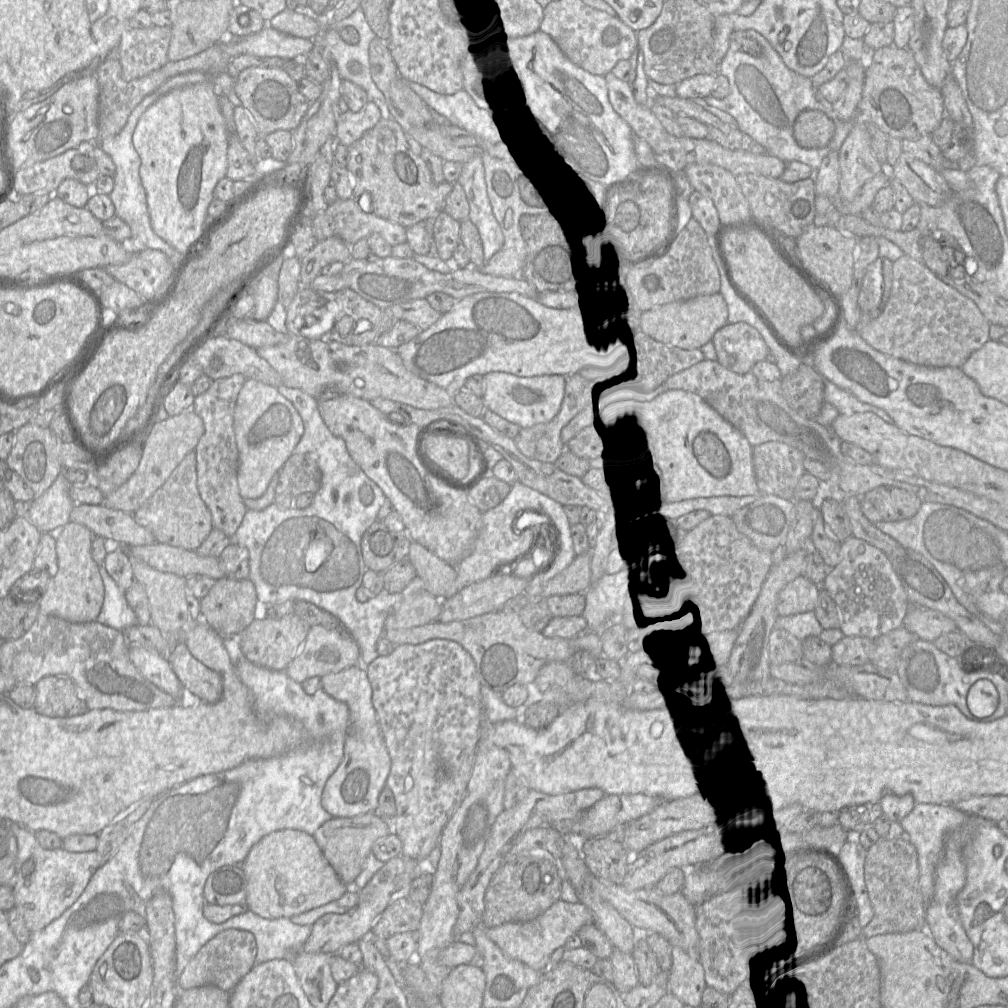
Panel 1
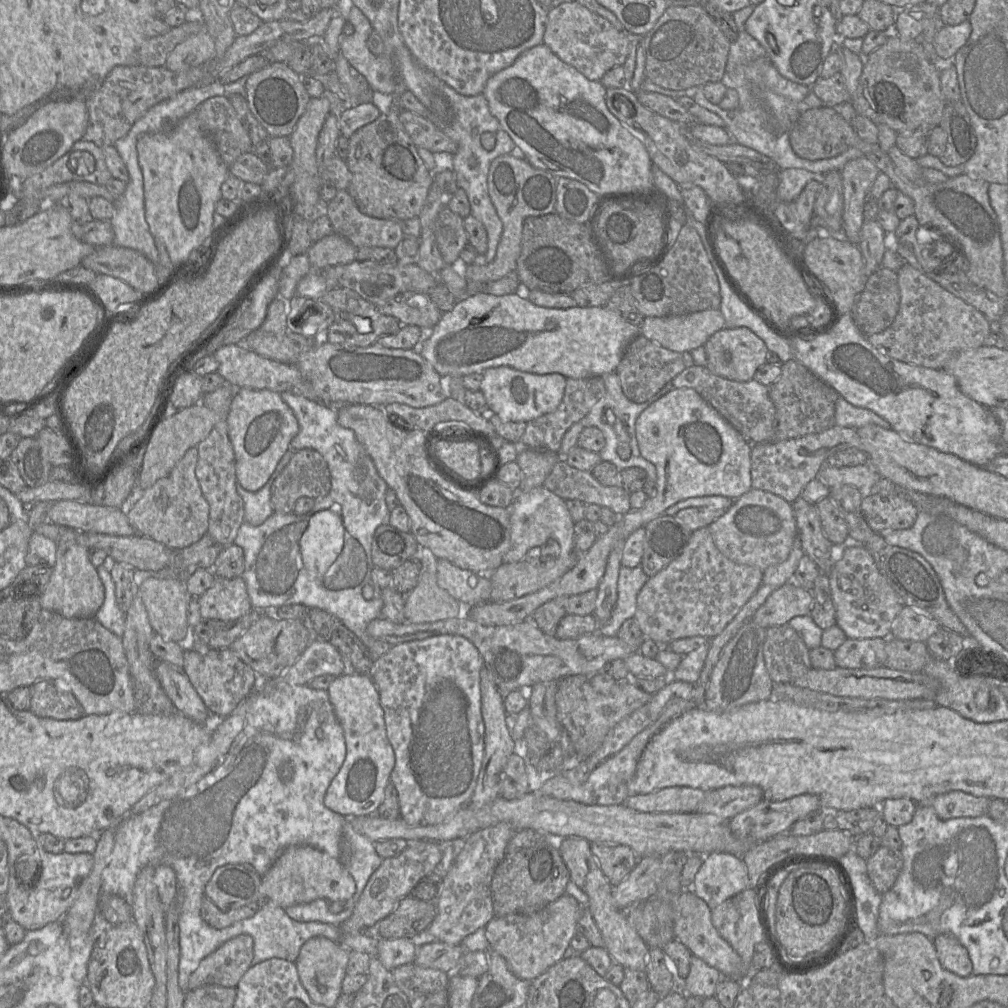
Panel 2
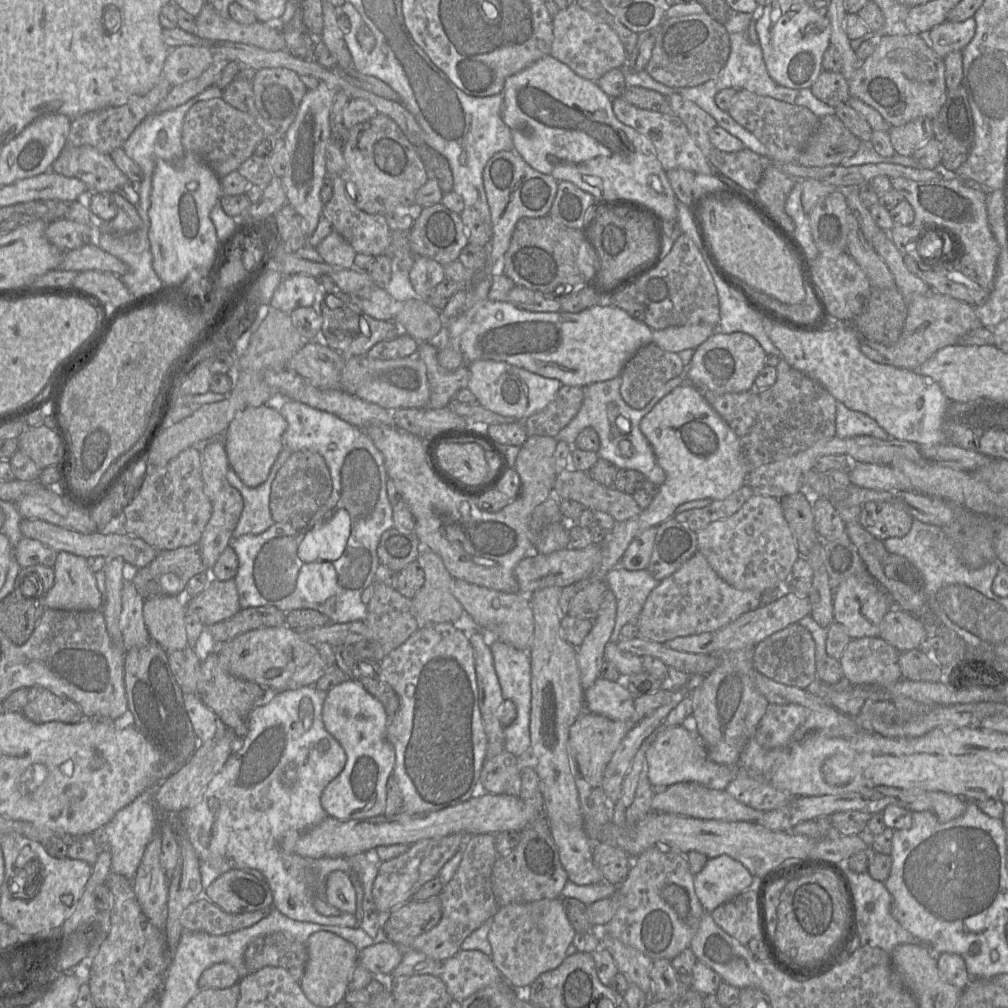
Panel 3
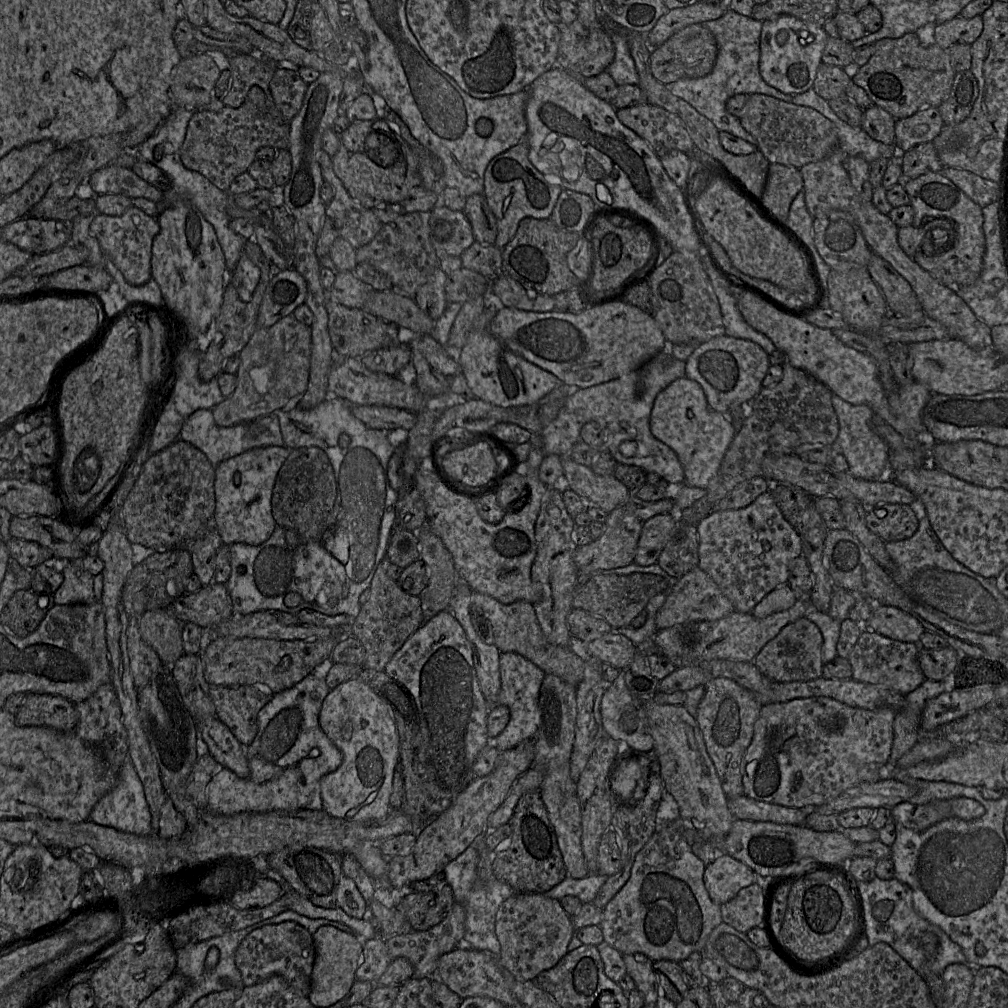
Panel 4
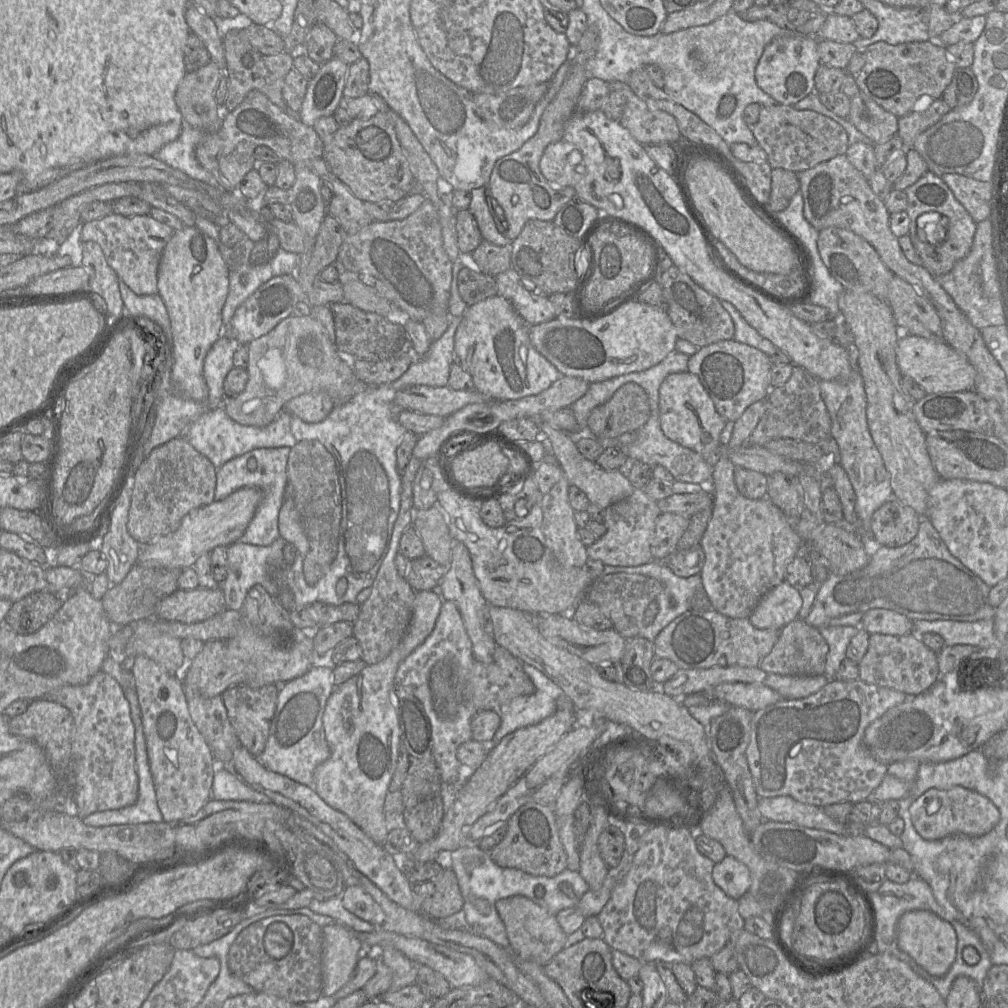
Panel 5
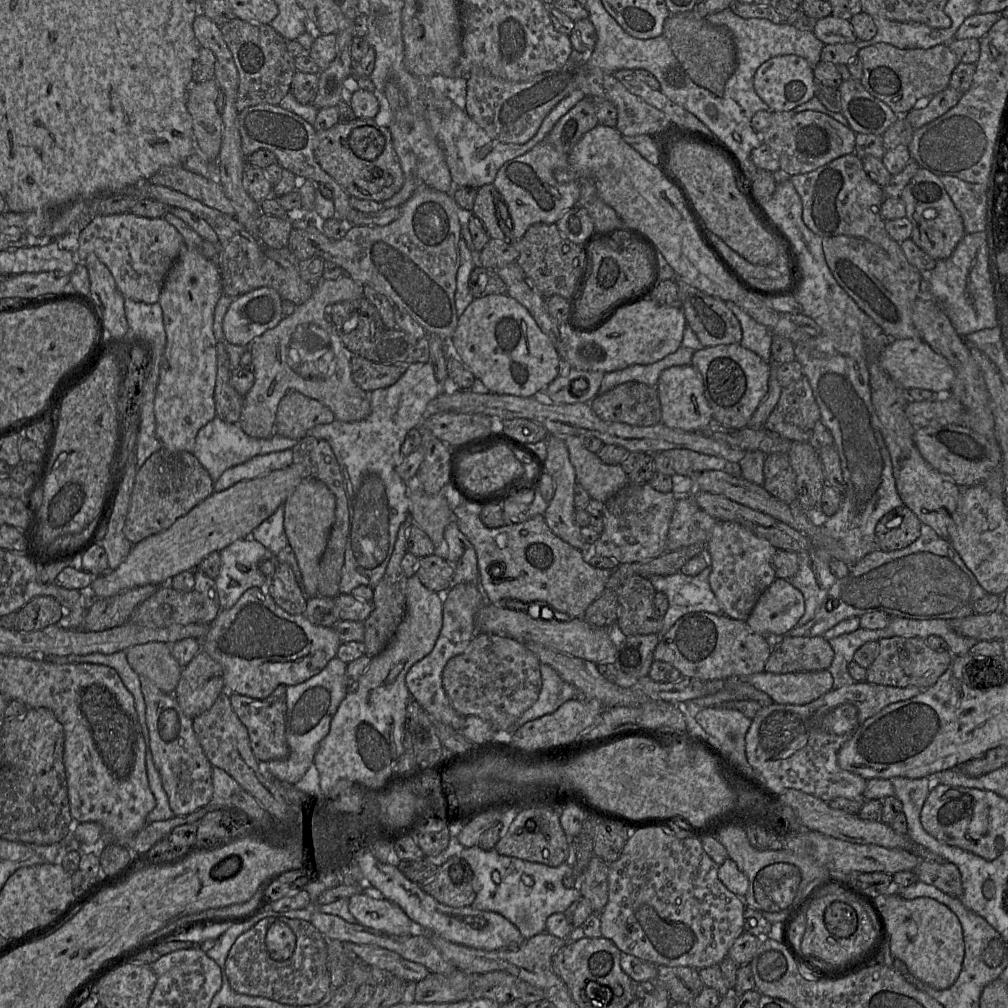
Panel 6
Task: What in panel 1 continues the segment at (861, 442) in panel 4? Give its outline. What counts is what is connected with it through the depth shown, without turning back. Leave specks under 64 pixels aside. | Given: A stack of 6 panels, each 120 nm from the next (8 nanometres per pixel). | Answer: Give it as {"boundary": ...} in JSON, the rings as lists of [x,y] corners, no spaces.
{"boundary":[[[825,380],[824,383],[824,401],[833,405],[839,414],[849,416],[855,413],[872,412],[885,422],[889,424],[893,423],[893,419],[883,409],[861,402],[854,395],[828,380]]]}

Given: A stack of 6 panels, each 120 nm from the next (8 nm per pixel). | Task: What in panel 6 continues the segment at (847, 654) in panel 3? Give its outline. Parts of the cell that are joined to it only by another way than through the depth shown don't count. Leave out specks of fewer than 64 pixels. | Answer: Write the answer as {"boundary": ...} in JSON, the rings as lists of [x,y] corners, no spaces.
{"boundary":[[[891,637],[878,641],[878,655],[866,669],[866,681],[878,685],[908,687],[916,686],[922,690],[934,685],[947,670],[951,653],[947,650],[937,652],[918,637]]]}

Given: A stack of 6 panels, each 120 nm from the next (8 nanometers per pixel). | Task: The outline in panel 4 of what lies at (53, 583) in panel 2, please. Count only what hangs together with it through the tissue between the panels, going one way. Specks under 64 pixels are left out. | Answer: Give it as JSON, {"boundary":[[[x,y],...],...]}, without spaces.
{"boundary":[[[69,561],[62,574],[64,580],[53,594],[55,604],[89,605],[96,602],[94,576],[82,568],[81,561]]]}

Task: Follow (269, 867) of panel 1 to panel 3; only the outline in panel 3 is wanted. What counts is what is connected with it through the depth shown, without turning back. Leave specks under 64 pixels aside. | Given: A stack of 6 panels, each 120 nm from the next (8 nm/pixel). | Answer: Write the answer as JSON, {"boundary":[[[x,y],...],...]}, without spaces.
{"boundary":[[[336,870],[327,876],[325,895],[328,902],[343,913],[355,914],[356,890],[347,872]]]}

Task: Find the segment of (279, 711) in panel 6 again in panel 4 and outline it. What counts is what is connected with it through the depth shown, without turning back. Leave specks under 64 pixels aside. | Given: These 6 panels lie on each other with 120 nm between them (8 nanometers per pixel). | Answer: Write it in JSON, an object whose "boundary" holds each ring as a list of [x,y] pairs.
{"boundary":[[[210,685],[210,697],[215,705],[216,717],[230,729],[244,747],[249,746],[254,740],[258,732],[258,714],[273,695],[268,688],[254,685],[239,687]]]}

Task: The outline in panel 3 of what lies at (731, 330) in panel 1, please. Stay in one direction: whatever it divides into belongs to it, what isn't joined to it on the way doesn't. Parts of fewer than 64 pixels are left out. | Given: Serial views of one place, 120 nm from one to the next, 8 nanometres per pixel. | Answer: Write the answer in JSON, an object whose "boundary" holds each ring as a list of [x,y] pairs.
{"boundary":[[[714,332],[699,345],[685,371],[685,379],[696,388],[716,394],[741,393],[755,388],[754,381],[766,366],[766,353],[751,335],[744,332]]]}

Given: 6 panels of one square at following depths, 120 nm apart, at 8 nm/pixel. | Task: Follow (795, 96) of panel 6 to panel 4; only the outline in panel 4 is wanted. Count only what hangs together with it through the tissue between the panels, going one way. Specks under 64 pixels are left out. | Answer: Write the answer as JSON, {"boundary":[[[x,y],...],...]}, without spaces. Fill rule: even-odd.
{"boundary":[[[781,15],[763,21],[760,35],[759,71],[763,80],[785,94],[801,94],[813,86],[828,35],[822,26],[806,22],[790,15]],[[780,31],[788,35],[784,45],[779,45],[777,35]]]}

